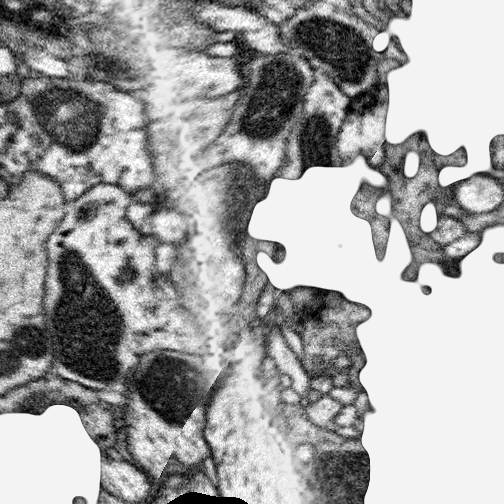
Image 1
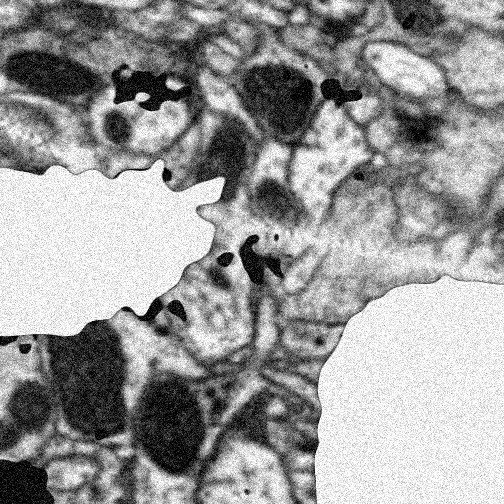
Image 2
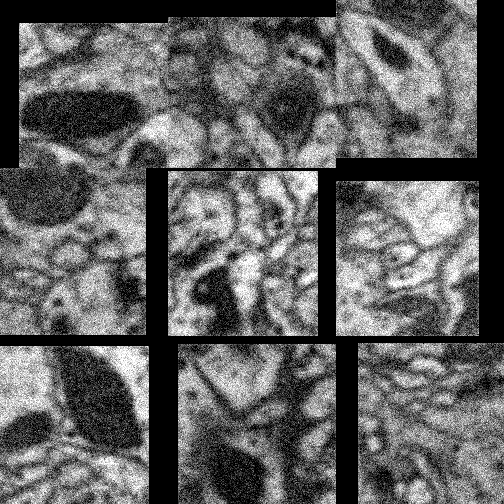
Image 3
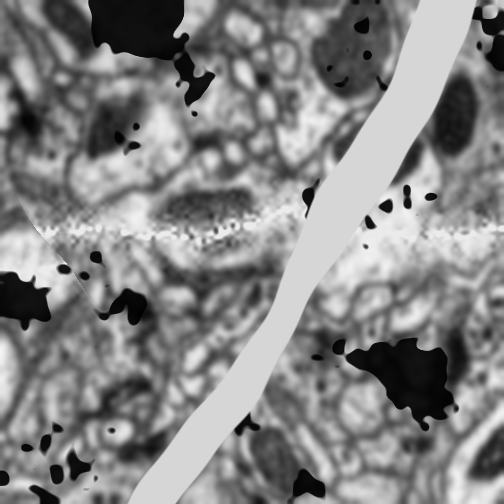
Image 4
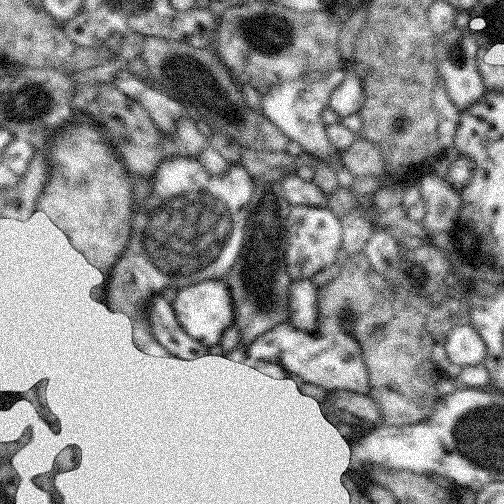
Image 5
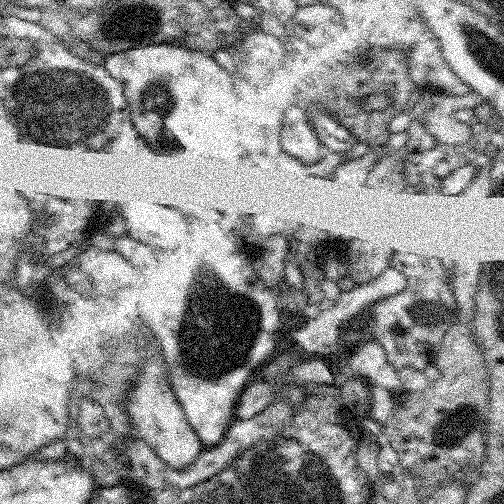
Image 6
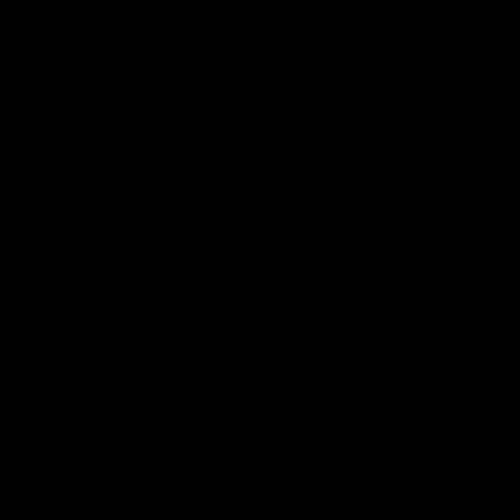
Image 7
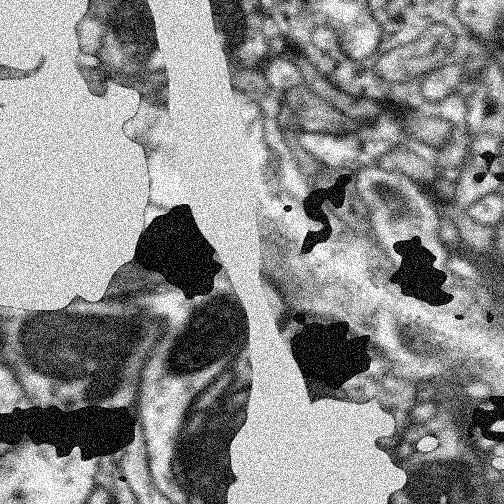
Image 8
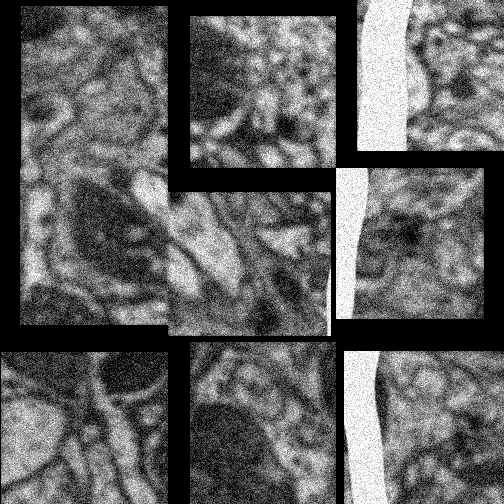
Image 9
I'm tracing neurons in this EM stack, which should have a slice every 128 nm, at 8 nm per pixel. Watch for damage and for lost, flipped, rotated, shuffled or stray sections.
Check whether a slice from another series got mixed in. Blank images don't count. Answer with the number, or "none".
5

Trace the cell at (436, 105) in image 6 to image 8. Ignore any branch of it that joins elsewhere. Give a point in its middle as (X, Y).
(406, 161)

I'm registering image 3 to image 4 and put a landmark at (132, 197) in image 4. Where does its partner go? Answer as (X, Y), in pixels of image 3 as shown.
(209, 406)

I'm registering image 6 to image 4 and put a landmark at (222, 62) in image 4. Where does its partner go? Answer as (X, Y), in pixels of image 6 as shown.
(64, 277)

